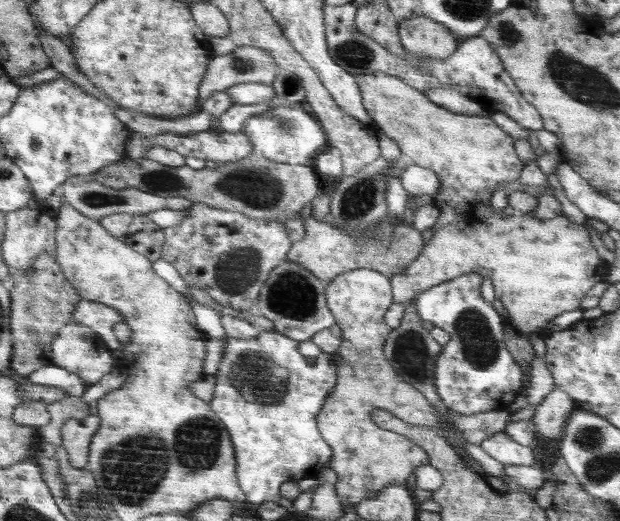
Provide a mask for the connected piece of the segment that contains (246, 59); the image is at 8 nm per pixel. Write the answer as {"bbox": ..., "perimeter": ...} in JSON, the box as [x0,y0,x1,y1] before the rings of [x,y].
{"bbox":[200,45,276,103],"perimeter":[[[243,45],[227,54],[215,54],[200,85],[200,103],[213,94],[245,83],[270,85],[276,77],[274,58],[259,47]]]}

